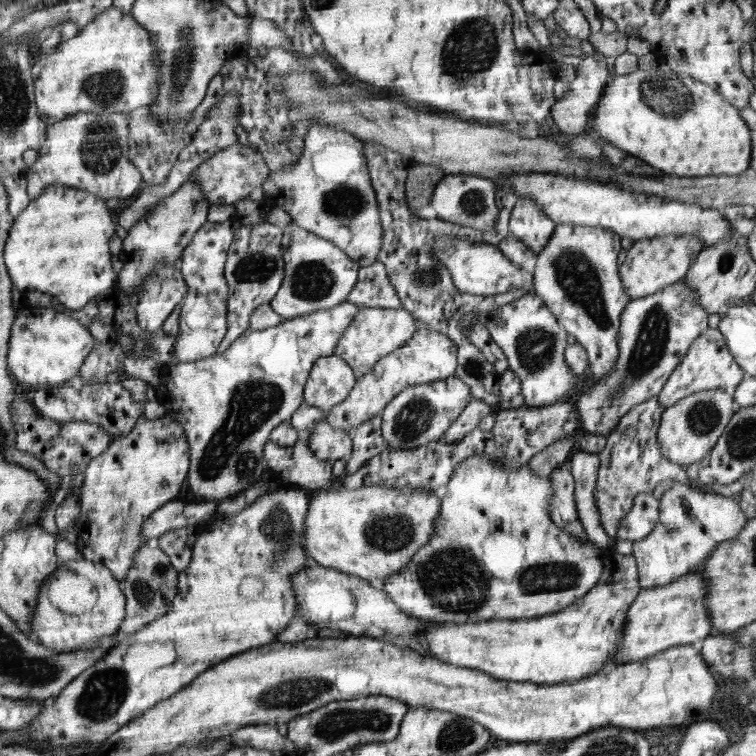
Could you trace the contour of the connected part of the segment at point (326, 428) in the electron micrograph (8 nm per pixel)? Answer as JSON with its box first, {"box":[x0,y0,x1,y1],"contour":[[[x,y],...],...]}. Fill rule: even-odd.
{"box":[308,418,353,462],"contour":[[[326,418],[308,432],[310,434],[310,450],[320,460],[334,462],[347,459],[353,454],[352,435],[344,429],[334,429]]]}

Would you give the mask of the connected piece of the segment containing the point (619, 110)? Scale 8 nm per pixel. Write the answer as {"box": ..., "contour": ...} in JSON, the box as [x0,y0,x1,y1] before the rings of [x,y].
{"box":[589,50,750,176],"contour":[[[652,50],[639,56],[637,65],[636,72],[607,81],[589,121],[589,134],[599,134],[665,175],[734,176],[750,166],[750,129],[739,109],[704,82],[668,71]]]}

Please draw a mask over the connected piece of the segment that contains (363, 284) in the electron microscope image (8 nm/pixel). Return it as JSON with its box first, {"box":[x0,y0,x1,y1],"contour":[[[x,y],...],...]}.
{"box":[346,260,403,308],"contour":[[[376,260],[372,265],[361,266],[358,276],[358,282],[346,297],[348,303],[356,304],[360,308],[403,308],[382,262]]]}

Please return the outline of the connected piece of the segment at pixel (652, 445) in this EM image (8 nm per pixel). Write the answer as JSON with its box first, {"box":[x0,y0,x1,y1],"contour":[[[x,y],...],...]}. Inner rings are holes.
{"box":[597,395,695,540],"contour":[[[659,395],[648,397],[646,402],[634,407],[621,418],[620,424],[607,436],[607,443],[599,452],[601,468],[597,474],[597,505],[601,522],[610,538],[614,540],[620,522],[630,512],[638,493],[652,493],[652,490],[664,480],[675,480],[676,483],[687,486],[695,484],[695,481],[684,471],[686,466],[670,463],[661,453],[657,441],[657,430],[664,410],[665,407],[660,404]]]}

